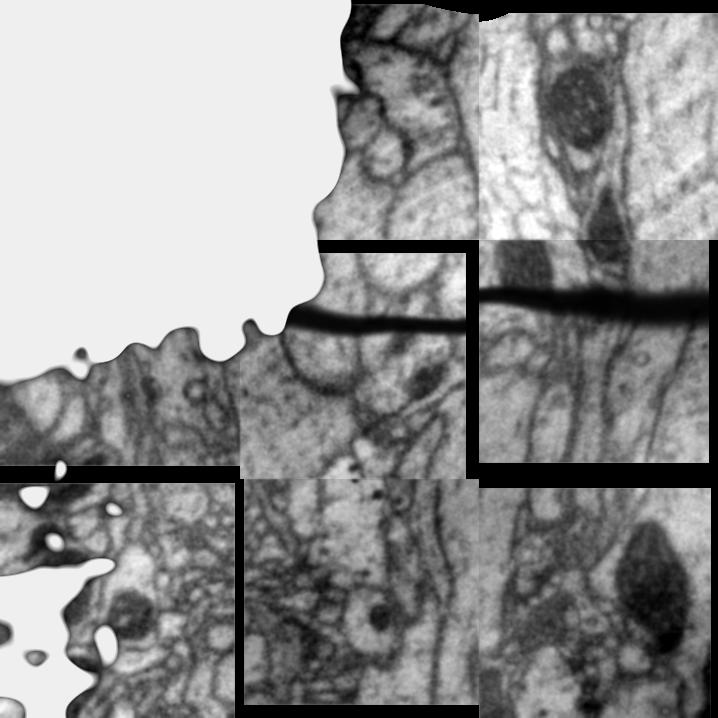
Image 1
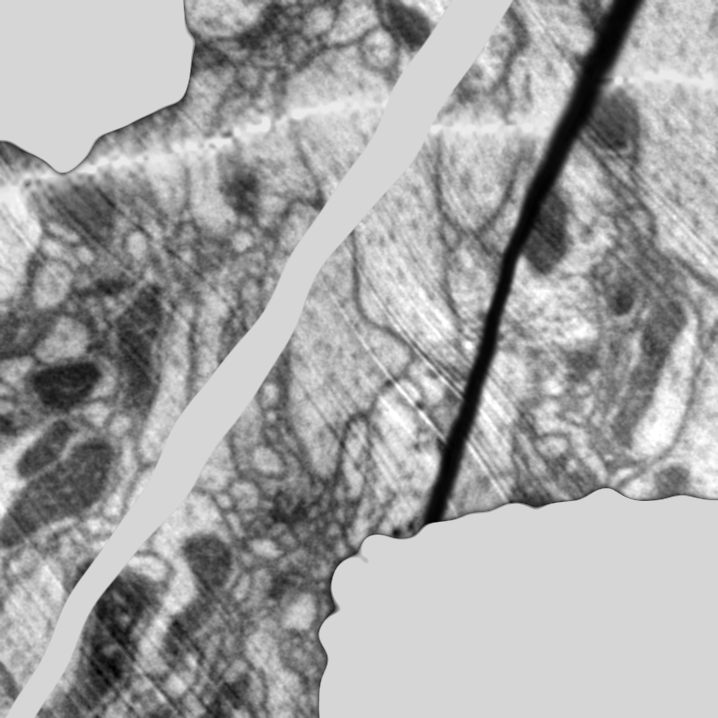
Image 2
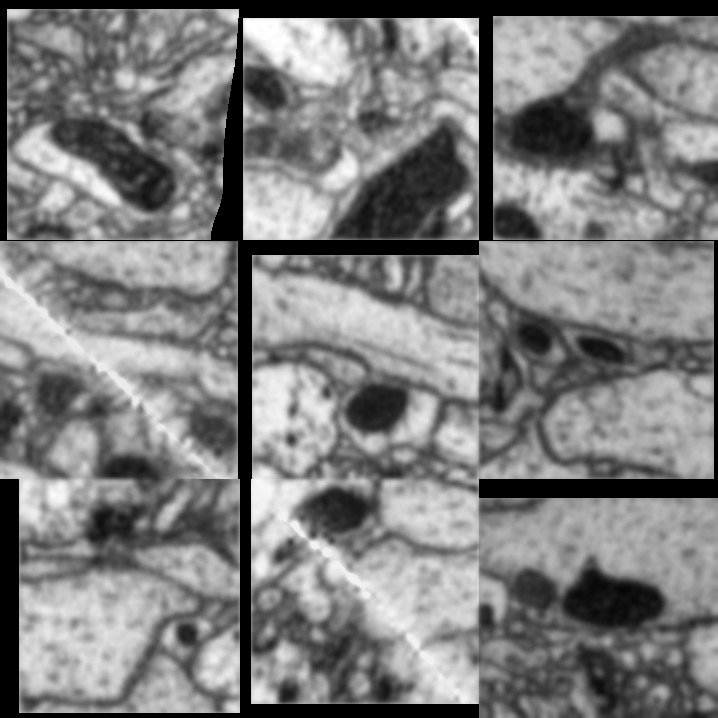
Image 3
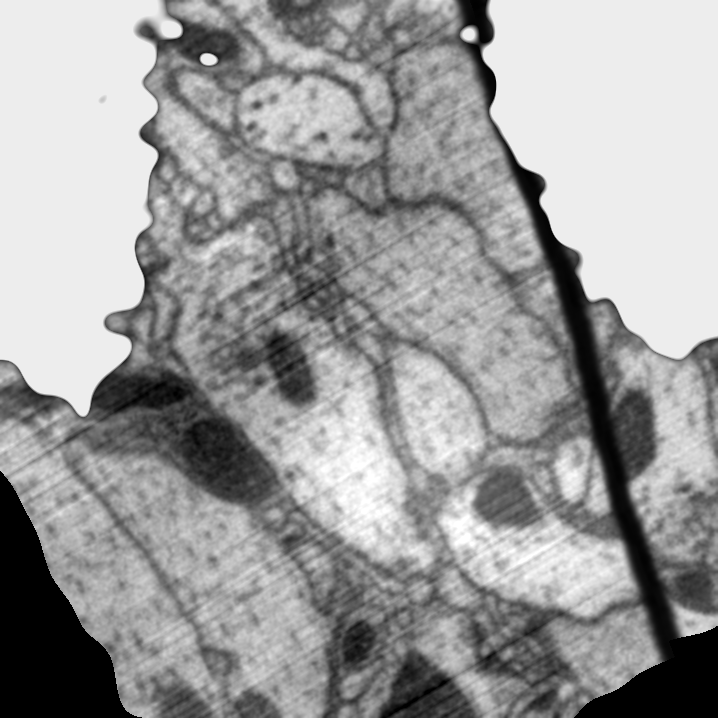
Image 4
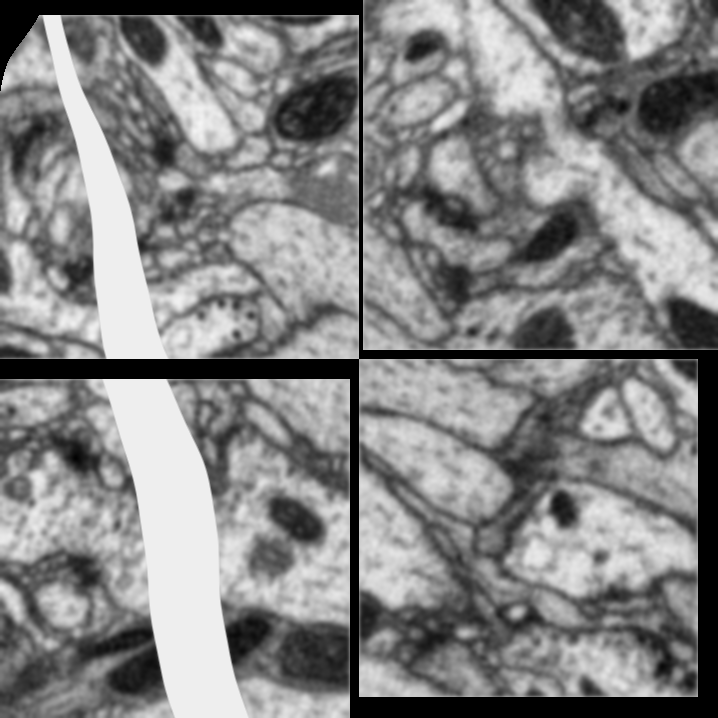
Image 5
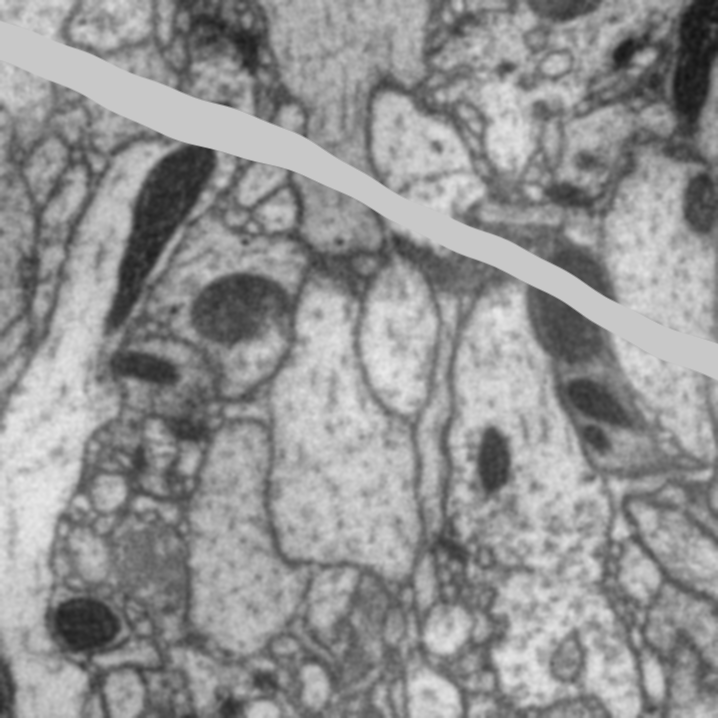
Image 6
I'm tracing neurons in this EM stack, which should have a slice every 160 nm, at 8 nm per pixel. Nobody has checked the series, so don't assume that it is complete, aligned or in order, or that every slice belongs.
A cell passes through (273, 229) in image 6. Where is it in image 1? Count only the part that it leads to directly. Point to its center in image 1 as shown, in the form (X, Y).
(385, 157)

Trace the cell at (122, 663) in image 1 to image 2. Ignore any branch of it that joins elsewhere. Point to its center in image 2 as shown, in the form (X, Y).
(146, 565)

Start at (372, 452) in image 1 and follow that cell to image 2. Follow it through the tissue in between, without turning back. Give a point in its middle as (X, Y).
(431, 377)

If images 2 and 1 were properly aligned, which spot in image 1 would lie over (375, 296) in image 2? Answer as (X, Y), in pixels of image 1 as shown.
(307, 386)

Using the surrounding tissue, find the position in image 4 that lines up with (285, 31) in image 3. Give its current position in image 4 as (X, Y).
(681, 427)

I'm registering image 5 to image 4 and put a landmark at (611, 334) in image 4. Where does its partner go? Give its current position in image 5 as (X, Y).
(654, 293)

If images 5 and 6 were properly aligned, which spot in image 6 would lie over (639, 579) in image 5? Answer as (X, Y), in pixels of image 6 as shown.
(414, 77)

